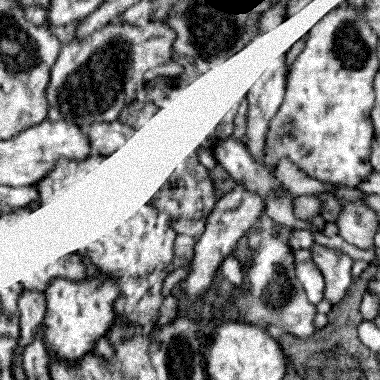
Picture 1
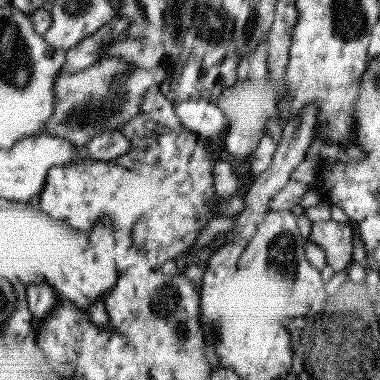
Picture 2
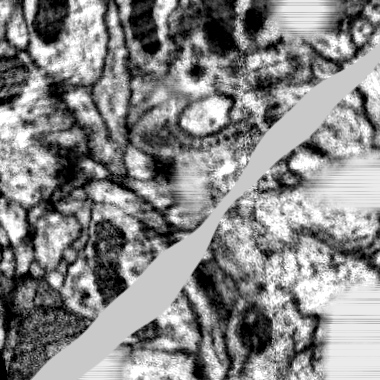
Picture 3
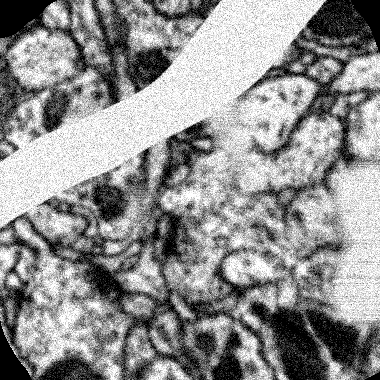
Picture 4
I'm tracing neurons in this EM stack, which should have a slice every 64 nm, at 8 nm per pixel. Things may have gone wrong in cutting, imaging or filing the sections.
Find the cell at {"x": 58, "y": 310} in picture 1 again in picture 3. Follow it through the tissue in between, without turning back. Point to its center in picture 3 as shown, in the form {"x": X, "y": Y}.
{"x": 332, "y": 284}

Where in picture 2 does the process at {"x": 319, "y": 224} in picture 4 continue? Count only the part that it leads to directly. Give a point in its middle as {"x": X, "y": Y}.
{"x": 108, "y": 146}

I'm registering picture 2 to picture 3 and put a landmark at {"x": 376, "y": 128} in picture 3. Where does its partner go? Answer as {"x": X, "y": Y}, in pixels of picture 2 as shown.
{"x": 42, "y": 97}

